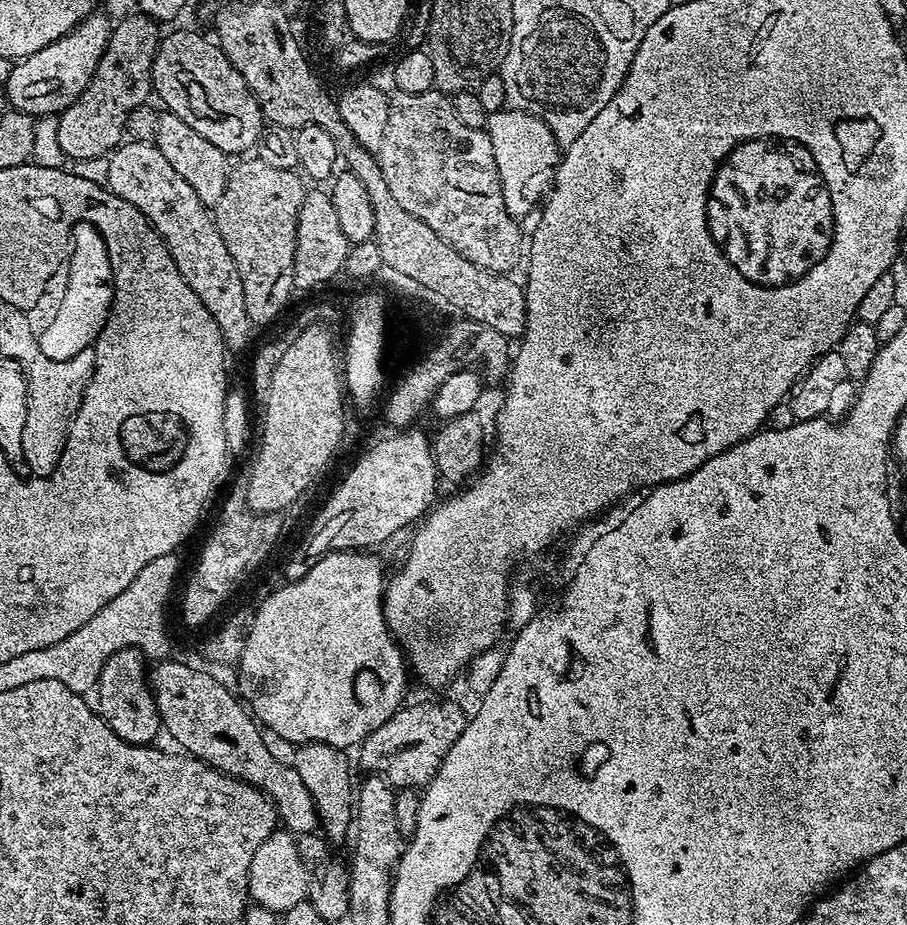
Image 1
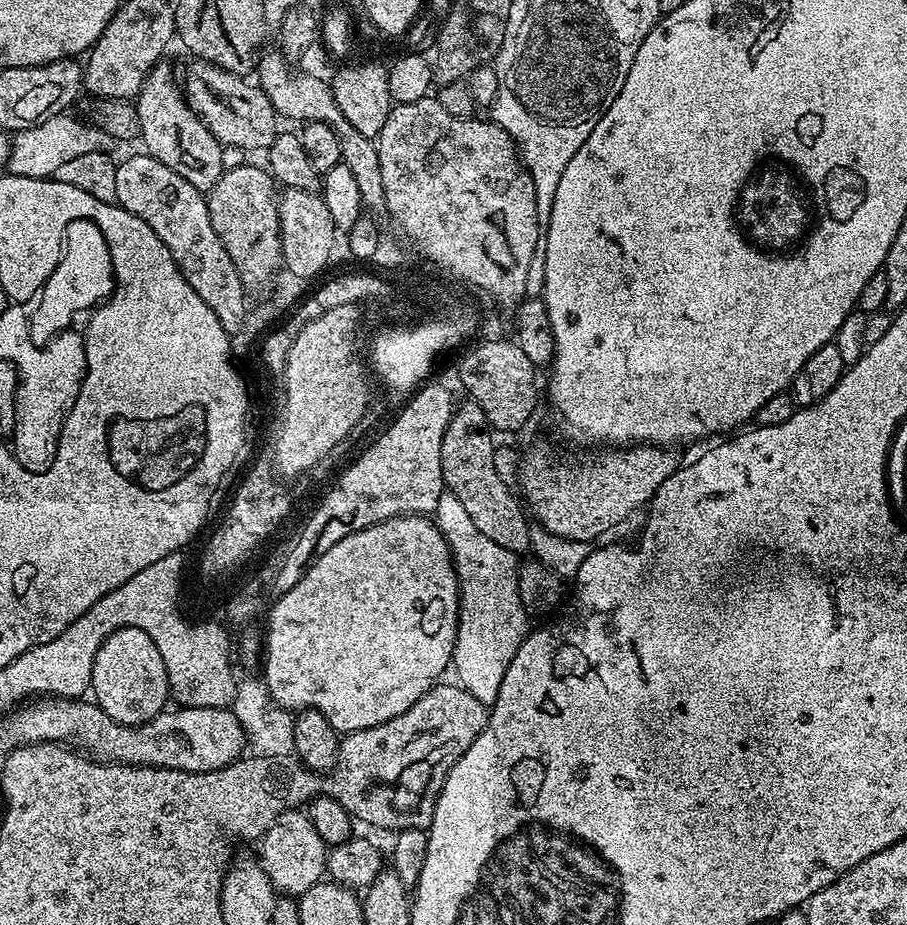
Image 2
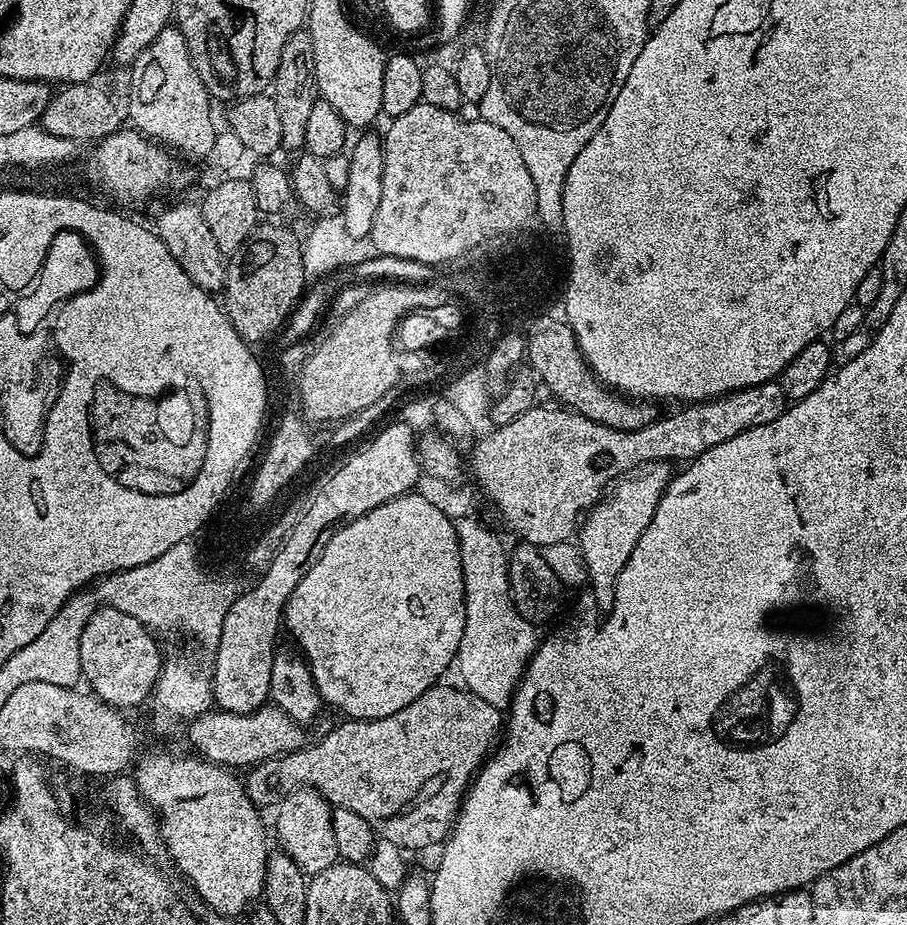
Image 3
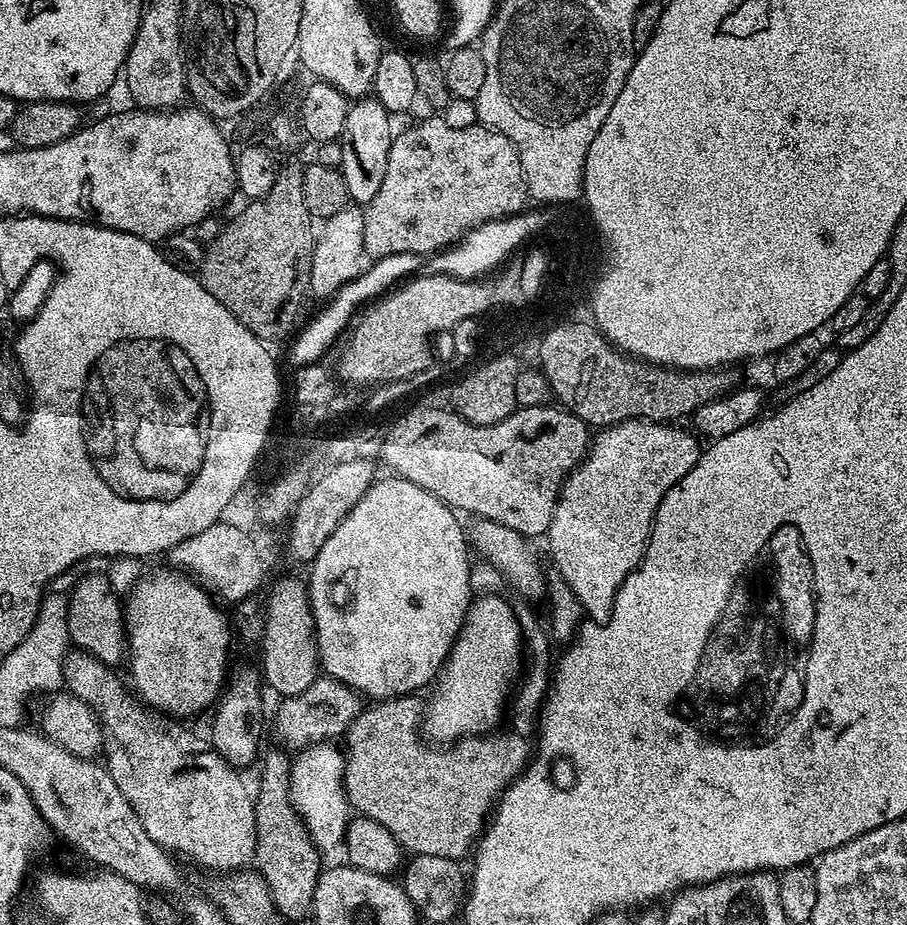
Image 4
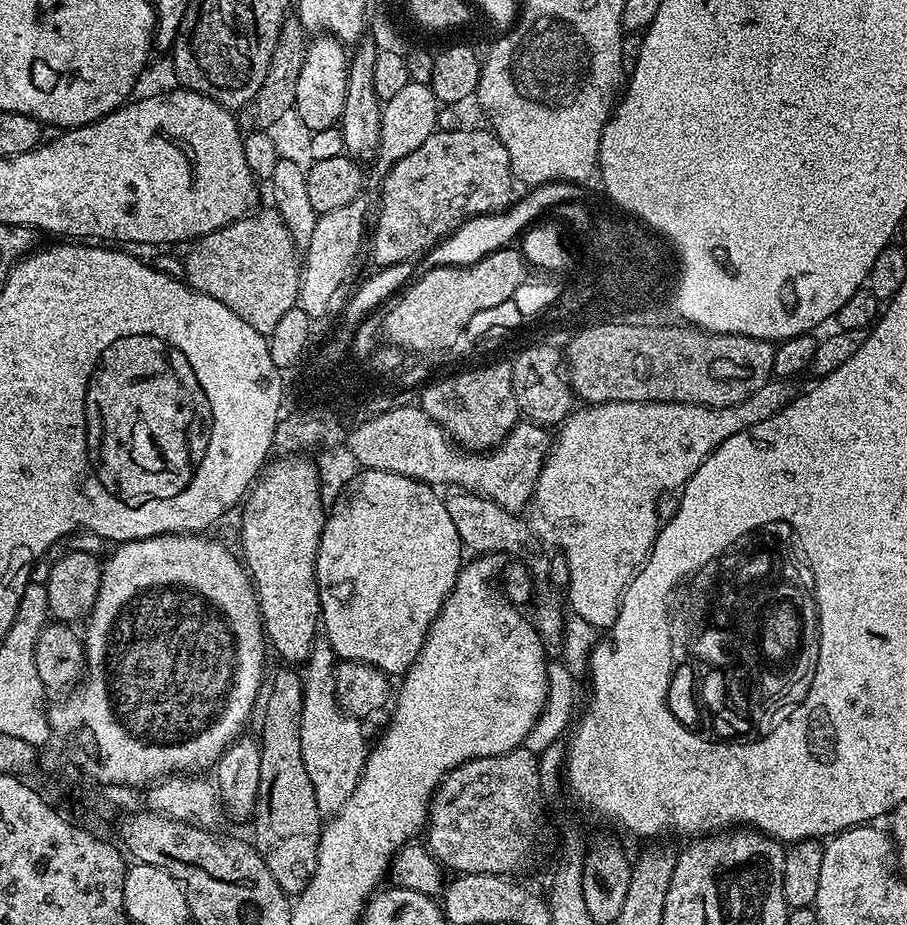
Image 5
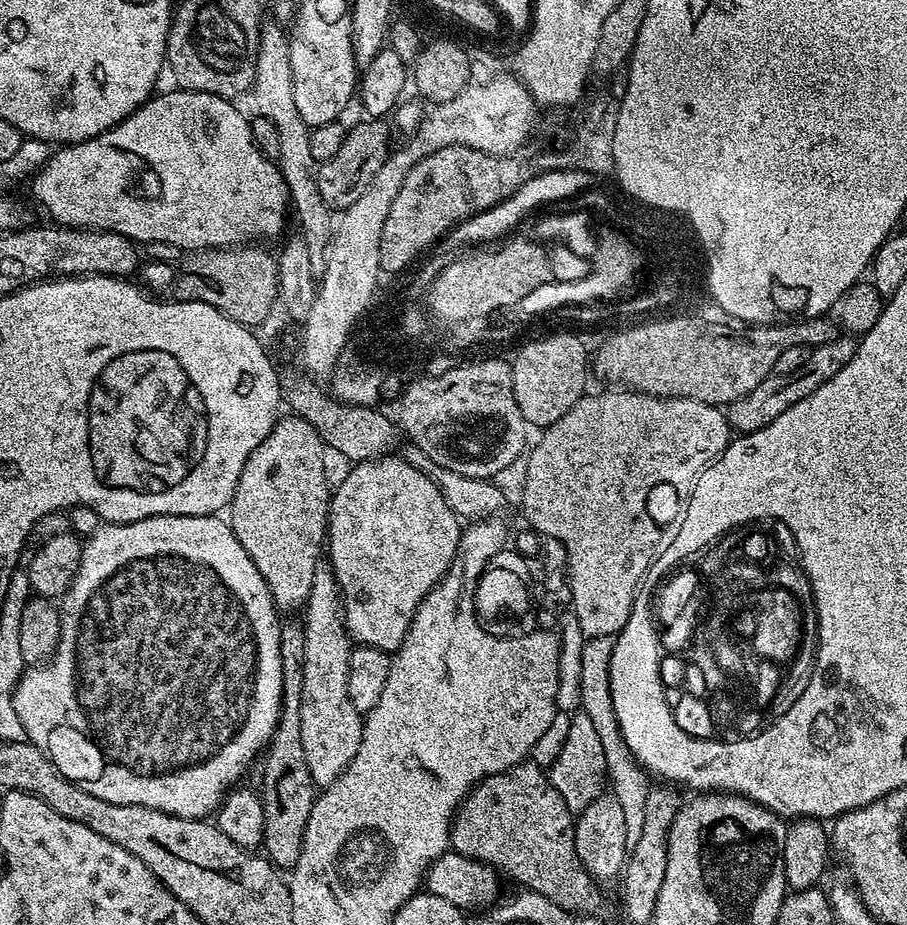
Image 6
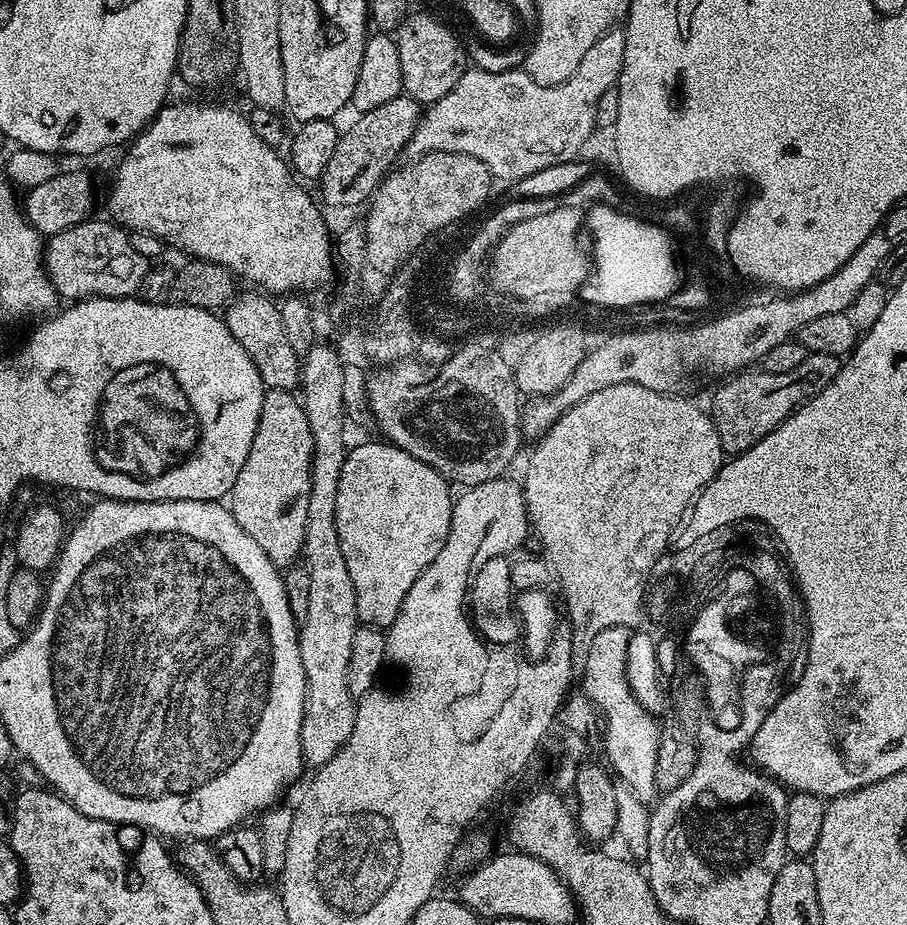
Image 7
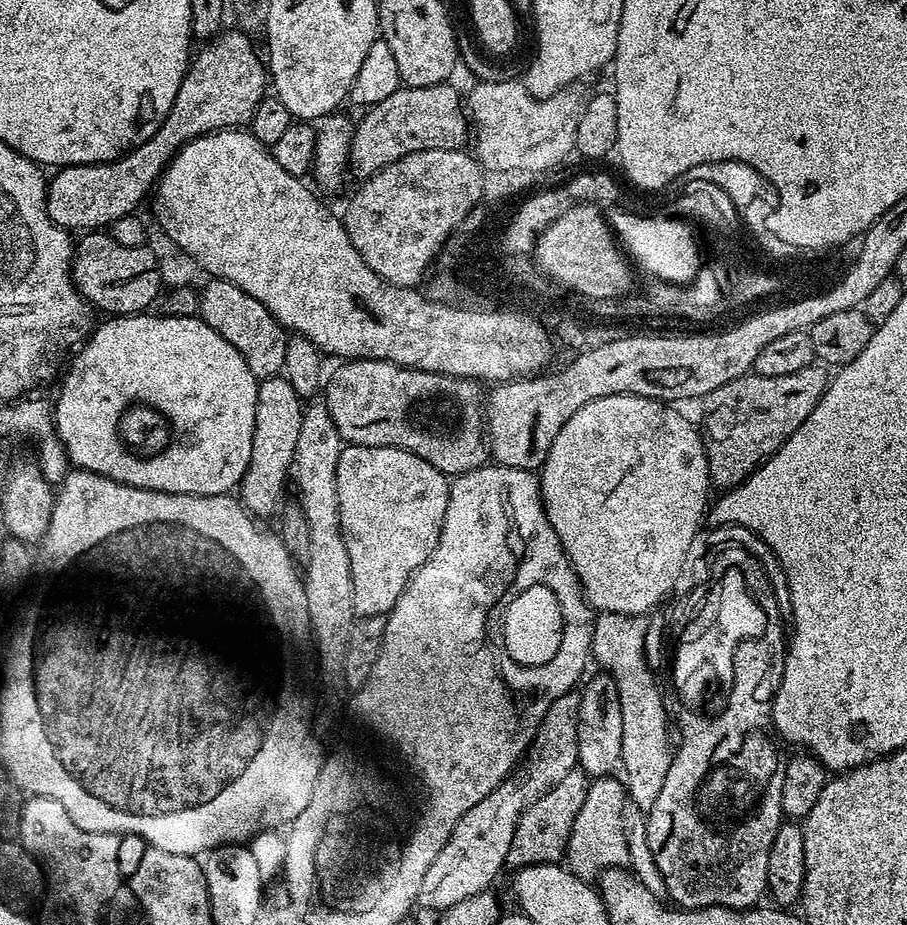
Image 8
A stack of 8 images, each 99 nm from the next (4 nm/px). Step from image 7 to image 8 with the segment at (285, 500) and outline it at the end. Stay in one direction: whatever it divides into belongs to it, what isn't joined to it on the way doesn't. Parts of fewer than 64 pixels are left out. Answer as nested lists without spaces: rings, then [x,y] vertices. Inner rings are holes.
[[[284,375],[259,381],[254,410],[254,446],[250,454],[250,466],[240,479],[238,489],[238,496],[244,507],[257,518],[272,516],[285,507],[284,483],[287,480],[289,482],[294,468],[292,459],[298,446],[298,434],[302,434],[303,417],[304,404]]]

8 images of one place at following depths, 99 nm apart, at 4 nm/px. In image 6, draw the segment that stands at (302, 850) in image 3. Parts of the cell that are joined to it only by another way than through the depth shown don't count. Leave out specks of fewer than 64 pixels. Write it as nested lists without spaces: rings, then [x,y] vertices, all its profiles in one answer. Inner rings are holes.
[[[317,567],[314,586],[310,586],[310,594],[302,609],[302,619],[306,634],[306,658],[302,662],[302,750],[306,750],[306,766],[310,766],[313,784],[327,786],[341,776],[346,766],[350,766],[354,754],[358,754],[364,729],[364,716],[354,702],[350,702],[348,693],[350,654],[354,641],[344,625],[344,602],[331,567]]]

